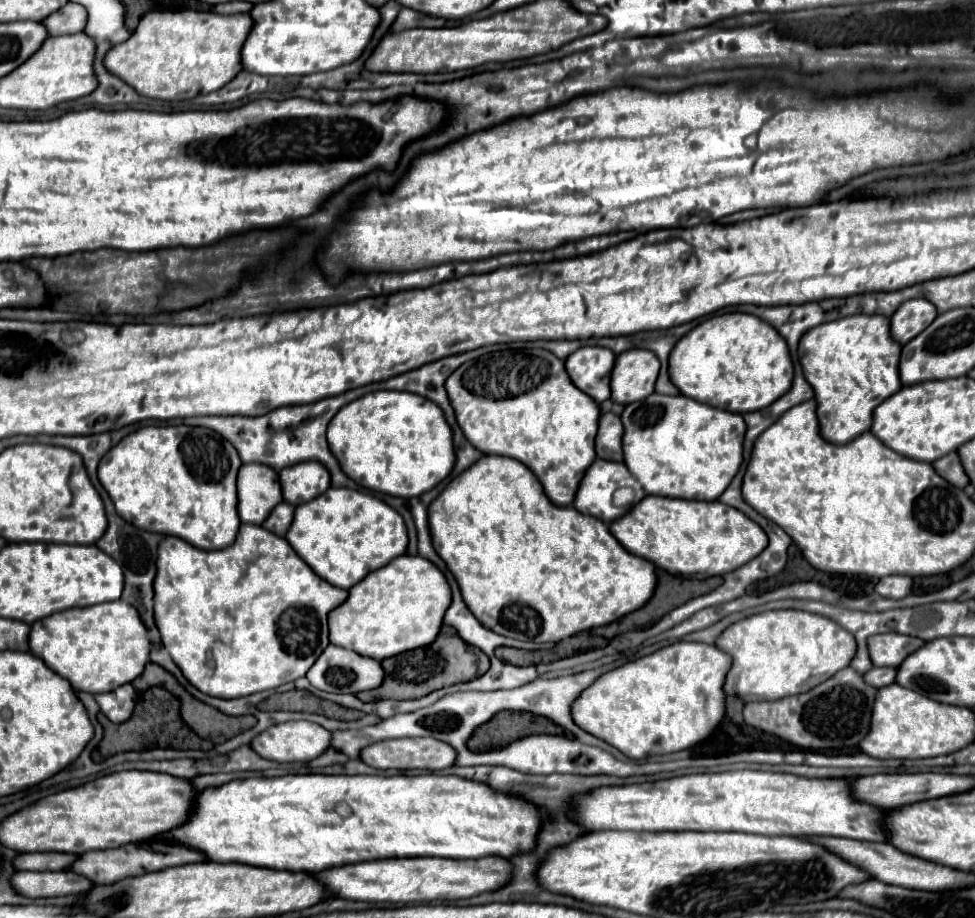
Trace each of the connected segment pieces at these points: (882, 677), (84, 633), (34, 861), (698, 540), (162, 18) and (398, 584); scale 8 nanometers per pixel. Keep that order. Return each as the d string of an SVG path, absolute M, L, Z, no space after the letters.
M872 667L866 675L864 681L870 683L872 687L886 687L896 681L896 669L894 667Z
M118 599L92 607L66 609L36 621L30 631L30 651L70 681L76 691L96 695L114 691L114 687L132 683L142 675L150 657L150 641L138 611Z
M24 853L14 865L18 871L66 871L78 855L66 853Z
M654 495L644 497L640 503L630 507L630 511L622 519L612 523L612 533L630 553L642 559L650 559L656 567L672 575L724 575L746 565L768 545L768 535L762 531L762 527L758 527L758 523L754 523L734 507L728 507L720 501L682 501Z
M150 11L146 13L138 29L132 33L132 37L120 45L114 45L104 65L112 75L122 77L124 83L134 87L140 95L152 97L152 99L168 99L168 101L182 101L182 99L194 99L200 91L206 95L210 91L222 89L238 71L242 71L242 63L238 63L238 51L242 51L242 43L246 41L246 35L250 33L250 15L214 15L214 11Z
M400 555L386 567L372 571L362 583L354 585L350 597L330 611L330 643L382 661L430 645L440 633L450 603L450 585L434 563L420 555Z

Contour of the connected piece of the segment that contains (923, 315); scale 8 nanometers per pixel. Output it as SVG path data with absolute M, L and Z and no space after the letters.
M910 299L898 307L898 311L892 315L892 337L906 345L916 335L920 335L938 315L936 307L928 299Z

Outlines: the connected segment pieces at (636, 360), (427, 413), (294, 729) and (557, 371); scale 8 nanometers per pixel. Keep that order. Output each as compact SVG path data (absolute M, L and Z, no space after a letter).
M630 349L618 355L612 371L612 401L628 405L654 393L660 371L658 357L648 349Z
M374 391L348 403L330 421L328 443L342 471L358 485L404 499L434 489L456 463L444 411L408 391Z
M288 721L260 733L252 747L254 751L278 763L304 763L320 757L330 747L332 733L318 723Z
M506 349L482 355L458 367L446 381L446 391L466 439L484 455L504 455L524 463L544 485L554 505L572 505L586 469L596 461L594 439L600 407L570 381L564 361L544 349Z

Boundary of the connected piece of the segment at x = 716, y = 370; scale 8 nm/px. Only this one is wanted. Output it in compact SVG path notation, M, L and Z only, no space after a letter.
M724 313L706 319L684 335L670 353L670 379L682 395L706 405L750 413L782 397L794 379L786 341L770 323L748 313Z

